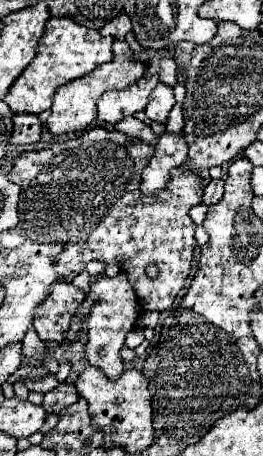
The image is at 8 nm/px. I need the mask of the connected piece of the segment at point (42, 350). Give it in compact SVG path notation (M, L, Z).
M34 329L26 331L26 335L24 335L24 339L22 339L22 345L24 345L24 347L22 347L22 355L24 355L26 359L42 361L42 359L48 355L48 349L46 349L44 341L38 339L38 335L36 335Z

